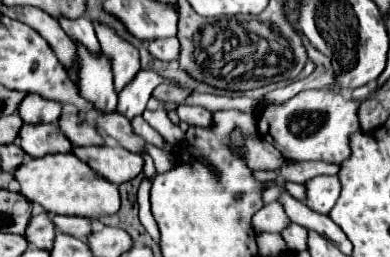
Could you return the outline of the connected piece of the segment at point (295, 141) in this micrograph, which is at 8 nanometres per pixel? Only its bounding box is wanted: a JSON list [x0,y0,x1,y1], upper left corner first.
[258,90,360,164]

